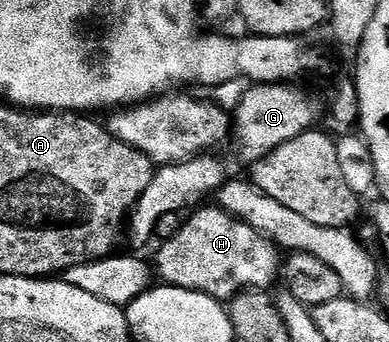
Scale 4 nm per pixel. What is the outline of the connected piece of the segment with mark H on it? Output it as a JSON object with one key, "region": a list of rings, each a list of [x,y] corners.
{"region":[[[206,207],[191,211],[182,229],[157,245],[157,279],[159,276],[163,285],[172,288],[203,292],[219,302],[229,302],[247,289],[269,289],[269,284],[280,276],[278,245],[222,208]]]}

